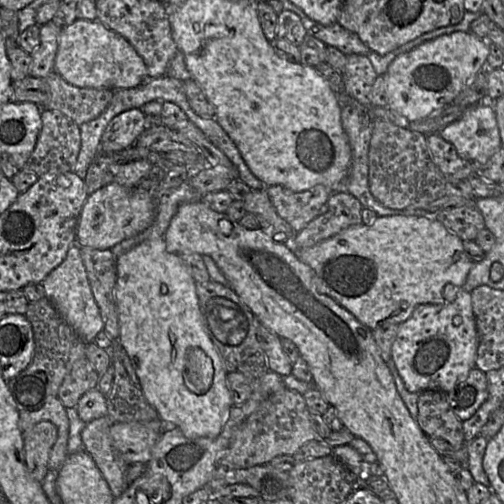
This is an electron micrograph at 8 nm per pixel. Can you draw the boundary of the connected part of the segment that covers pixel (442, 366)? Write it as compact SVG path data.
M459 287L455 298L444 304L420 304L401 324L392 344L391 356L405 387L411 392L441 390L446 393L464 381L475 366L478 349L476 320L471 304L471 293Z

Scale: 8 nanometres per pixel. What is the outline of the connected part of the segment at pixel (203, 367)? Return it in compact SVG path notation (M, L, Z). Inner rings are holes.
M199 348L187 352L187 372L184 381L195 394L205 394L211 387L214 377L212 361Z

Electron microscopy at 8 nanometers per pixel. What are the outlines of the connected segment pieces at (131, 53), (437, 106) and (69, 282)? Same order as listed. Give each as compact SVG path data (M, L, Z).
M76 19L59 35L54 72L69 84L82 88L128 89L148 79L144 60L120 34L98 20Z
M455 31L438 36L397 56L386 75L387 107L409 121L418 121L439 113L487 65L489 42L472 32Z
M77 243L71 245L65 259L45 277L42 285L45 297L81 340L88 344L92 343L96 335L103 330L104 323L89 285L80 249Z

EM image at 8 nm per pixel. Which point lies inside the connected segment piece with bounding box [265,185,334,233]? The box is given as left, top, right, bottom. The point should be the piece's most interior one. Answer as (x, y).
(298, 208)

